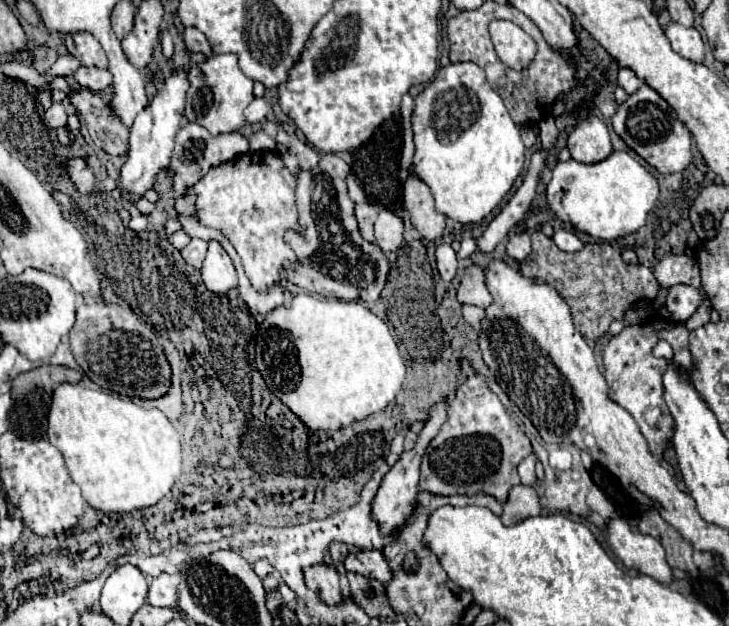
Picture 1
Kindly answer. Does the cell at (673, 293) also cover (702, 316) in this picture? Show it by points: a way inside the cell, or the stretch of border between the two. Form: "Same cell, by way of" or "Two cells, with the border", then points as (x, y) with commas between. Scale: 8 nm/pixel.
Two cells, with the border (684, 323), (696, 313), (702, 302), (707, 299)

